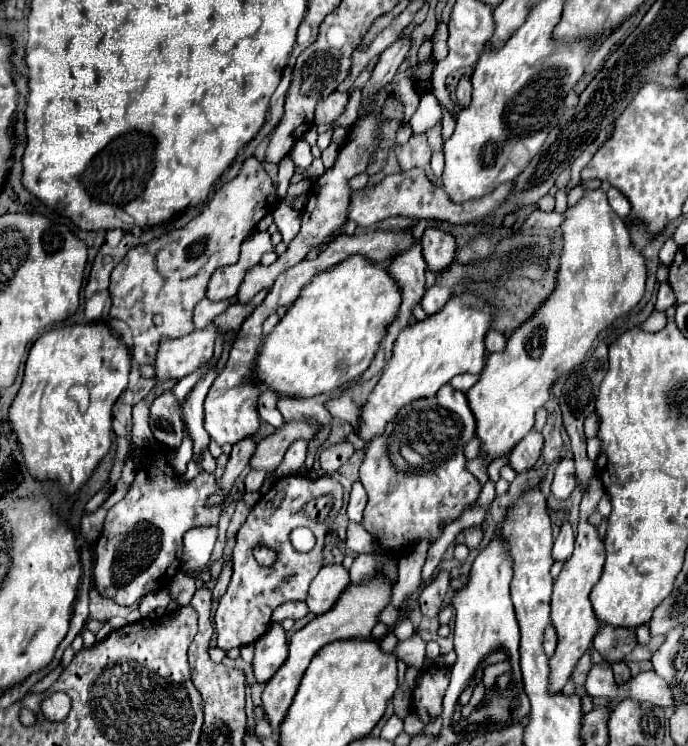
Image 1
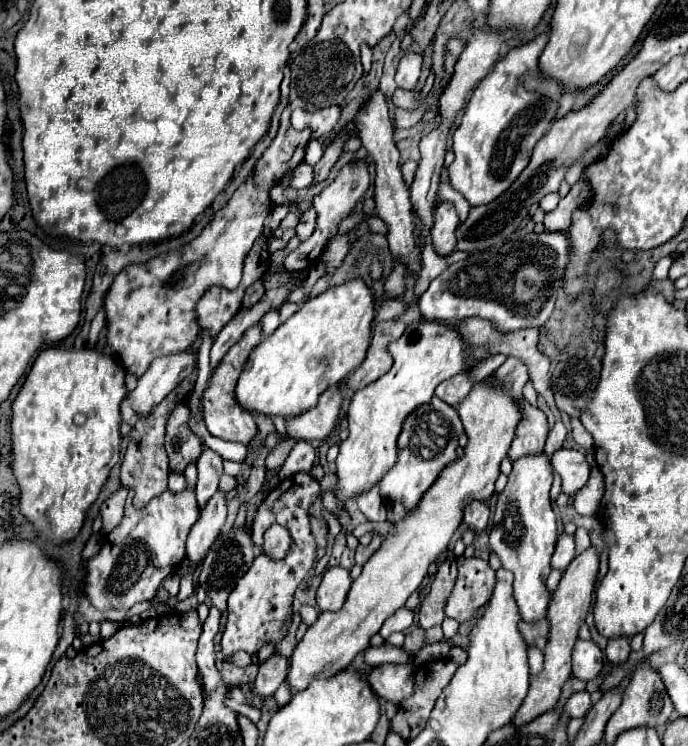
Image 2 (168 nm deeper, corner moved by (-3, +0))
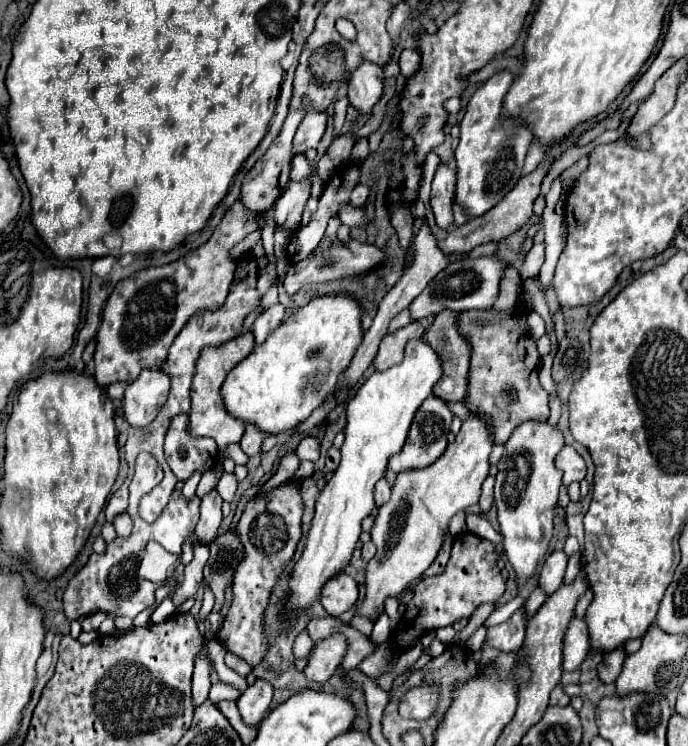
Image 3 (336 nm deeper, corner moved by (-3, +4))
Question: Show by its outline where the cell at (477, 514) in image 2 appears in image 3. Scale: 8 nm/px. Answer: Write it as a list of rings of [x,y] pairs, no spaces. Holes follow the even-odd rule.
[[[489,476],[485,482],[483,482],[483,492],[481,492],[481,500],[479,500],[479,506],[481,506],[481,512],[487,512],[491,506],[493,506],[495,498],[493,498],[493,478]]]

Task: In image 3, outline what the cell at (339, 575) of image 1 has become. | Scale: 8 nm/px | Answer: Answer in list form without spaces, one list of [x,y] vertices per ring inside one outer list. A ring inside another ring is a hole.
[[[341,574],[337,580],[331,580],[327,588],[323,588],[323,608],[329,616],[339,616],[347,612],[359,598],[359,586],[349,574]]]

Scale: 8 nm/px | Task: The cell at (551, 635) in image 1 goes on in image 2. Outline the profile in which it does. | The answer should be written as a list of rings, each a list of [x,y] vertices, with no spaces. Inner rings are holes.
[[[547,620],[537,622],[535,626],[527,626],[525,622],[521,622],[519,628],[521,628],[521,634],[527,644],[537,644],[537,646],[541,646],[541,650],[545,648],[545,644],[549,640],[549,622]]]

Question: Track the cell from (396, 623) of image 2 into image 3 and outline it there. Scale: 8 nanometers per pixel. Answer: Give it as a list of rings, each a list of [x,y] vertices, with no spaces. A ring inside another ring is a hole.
[[[381,614],[377,620],[375,620],[375,628],[371,632],[371,642],[373,644],[383,644],[387,638],[391,636],[391,622],[389,622],[389,616],[387,614]]]

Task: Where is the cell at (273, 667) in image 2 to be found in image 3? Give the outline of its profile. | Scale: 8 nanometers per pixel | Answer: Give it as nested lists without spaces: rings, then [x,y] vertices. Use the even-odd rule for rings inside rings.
[[[255,680],[253,686],[249,686],[243,696],[237,700],[241,718],[247,726],[259,726],[265,714],[269,712],[273,698],[273,688],[265,680]]]

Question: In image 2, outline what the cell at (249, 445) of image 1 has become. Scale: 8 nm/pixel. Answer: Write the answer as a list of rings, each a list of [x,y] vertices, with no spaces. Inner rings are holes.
[[[217,490],[201,508],[199,520],[195,522],[187,538],[187,556],[191,558],[193,566],[199,566],[199,562],[205,558],[209,546],[215,542],[215,538],[221,532],[221,526],[225,524],[225,516],[227,516],[227,492]]]

